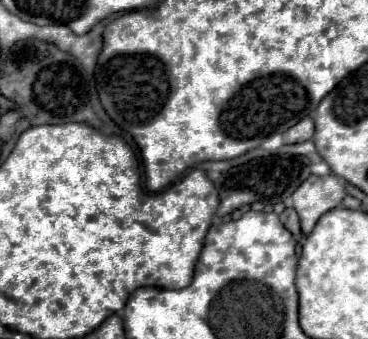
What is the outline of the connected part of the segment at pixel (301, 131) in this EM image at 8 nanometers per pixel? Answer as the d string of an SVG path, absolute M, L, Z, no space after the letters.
M307 116L303 120L299 120L295 126L291 126L289 130L283 132L285 144L295 144L295 142L305 142L311 140L313 136L313 120Z

